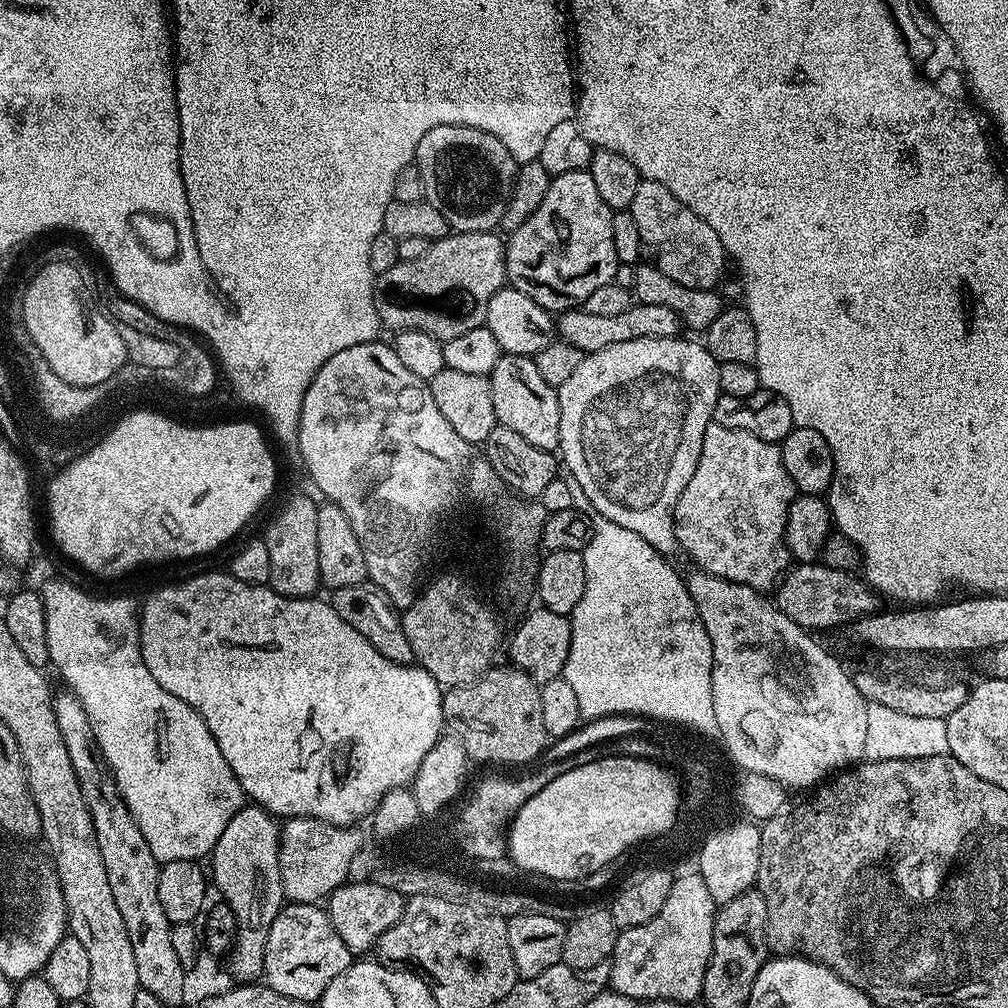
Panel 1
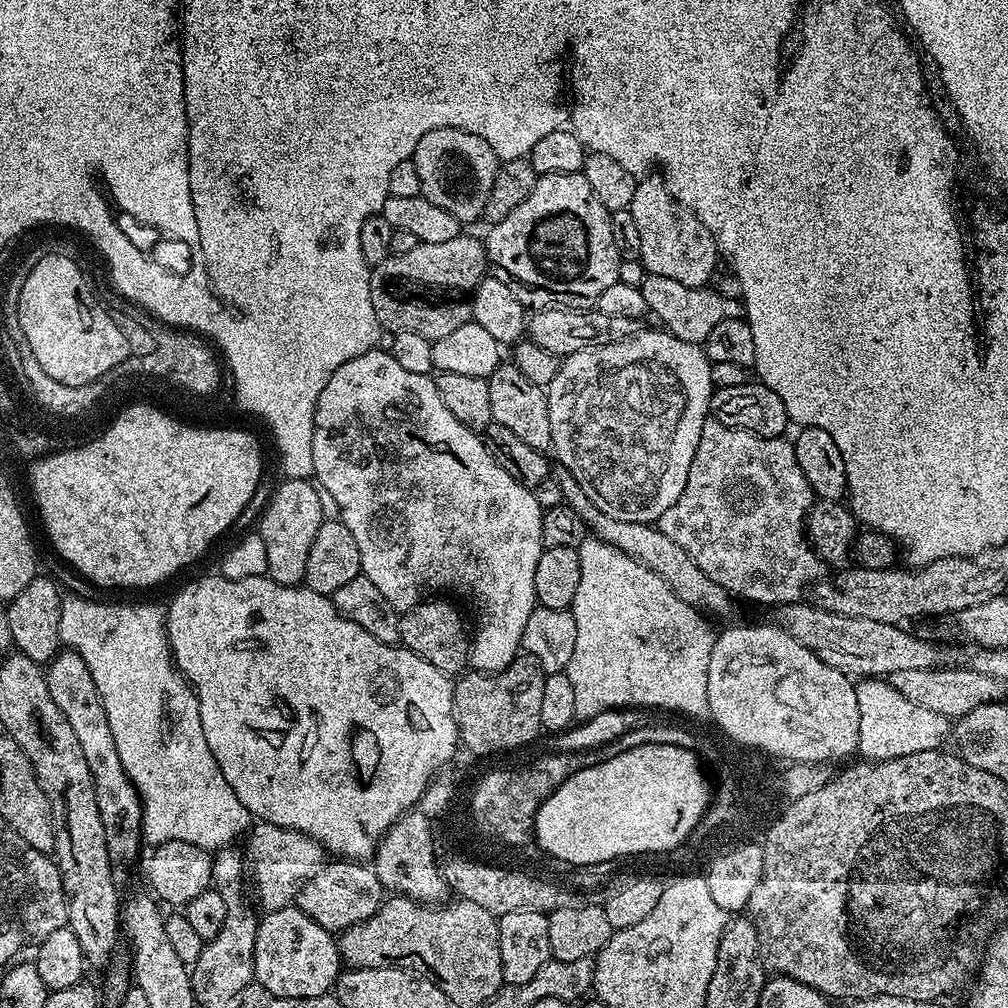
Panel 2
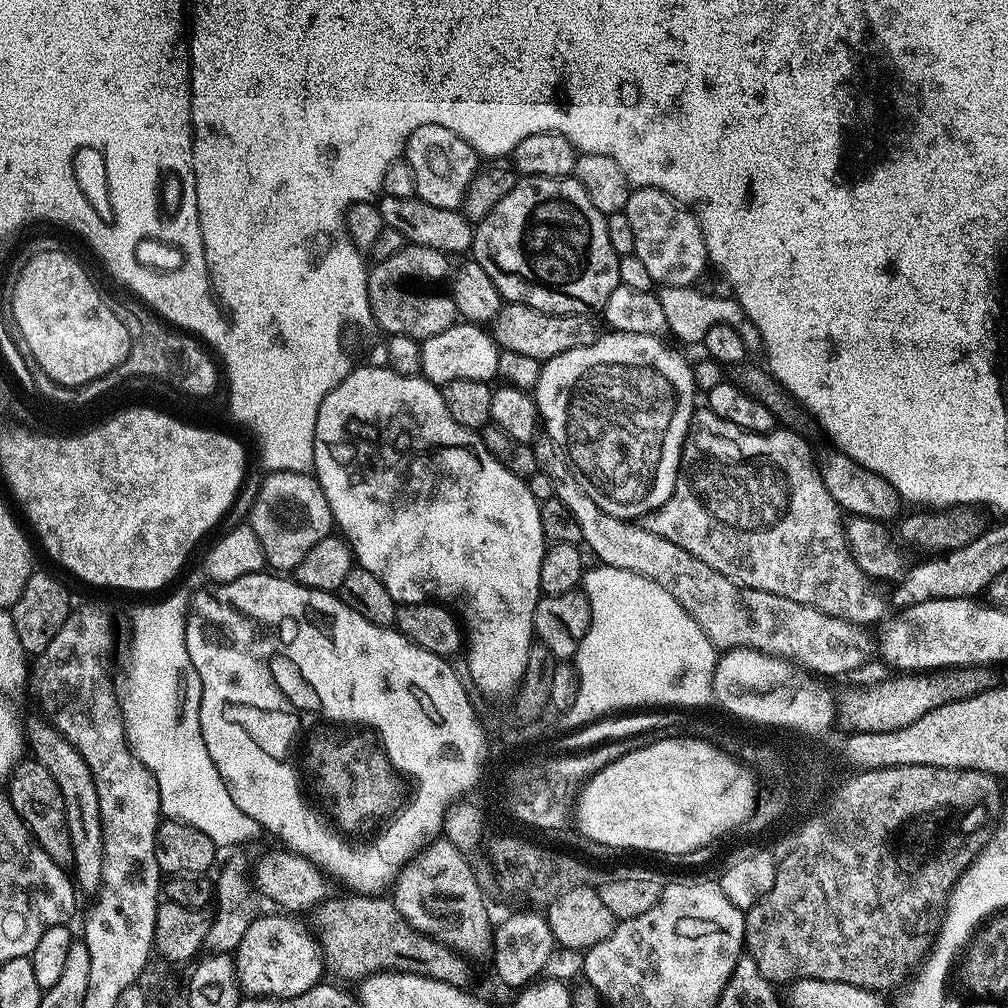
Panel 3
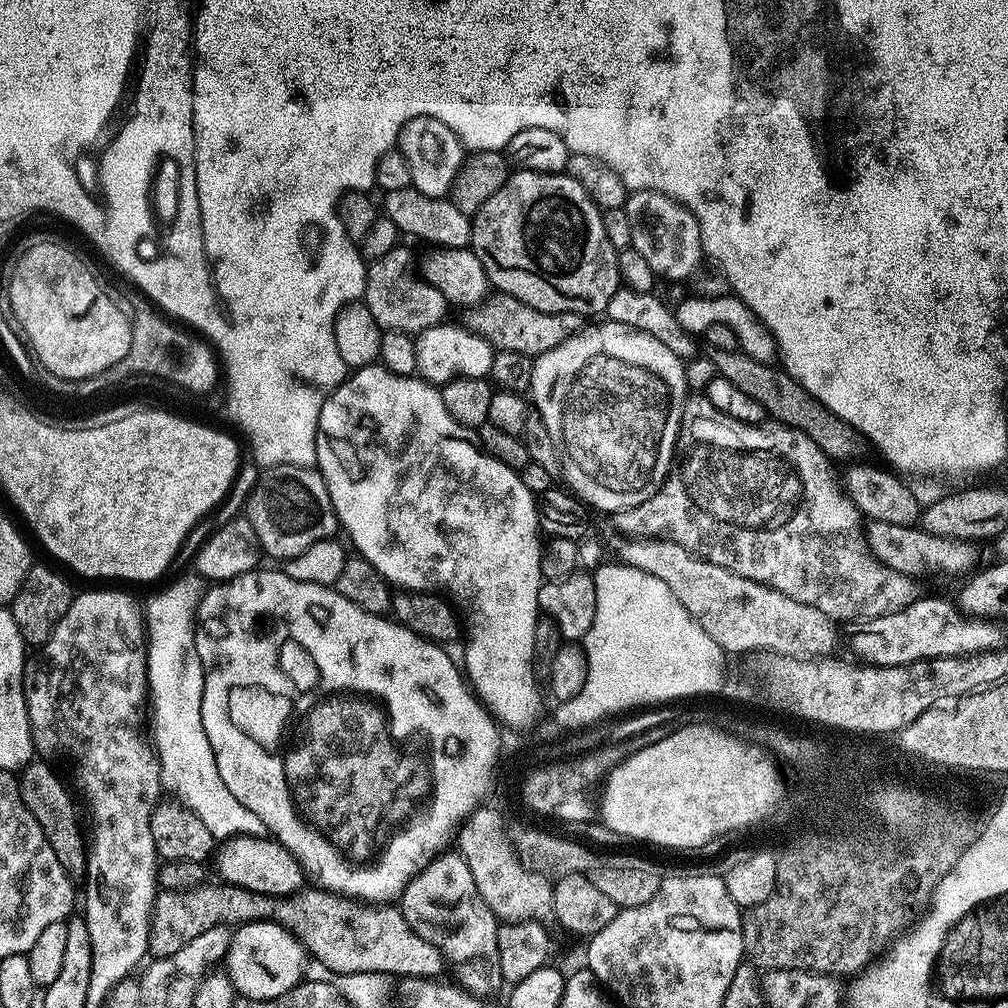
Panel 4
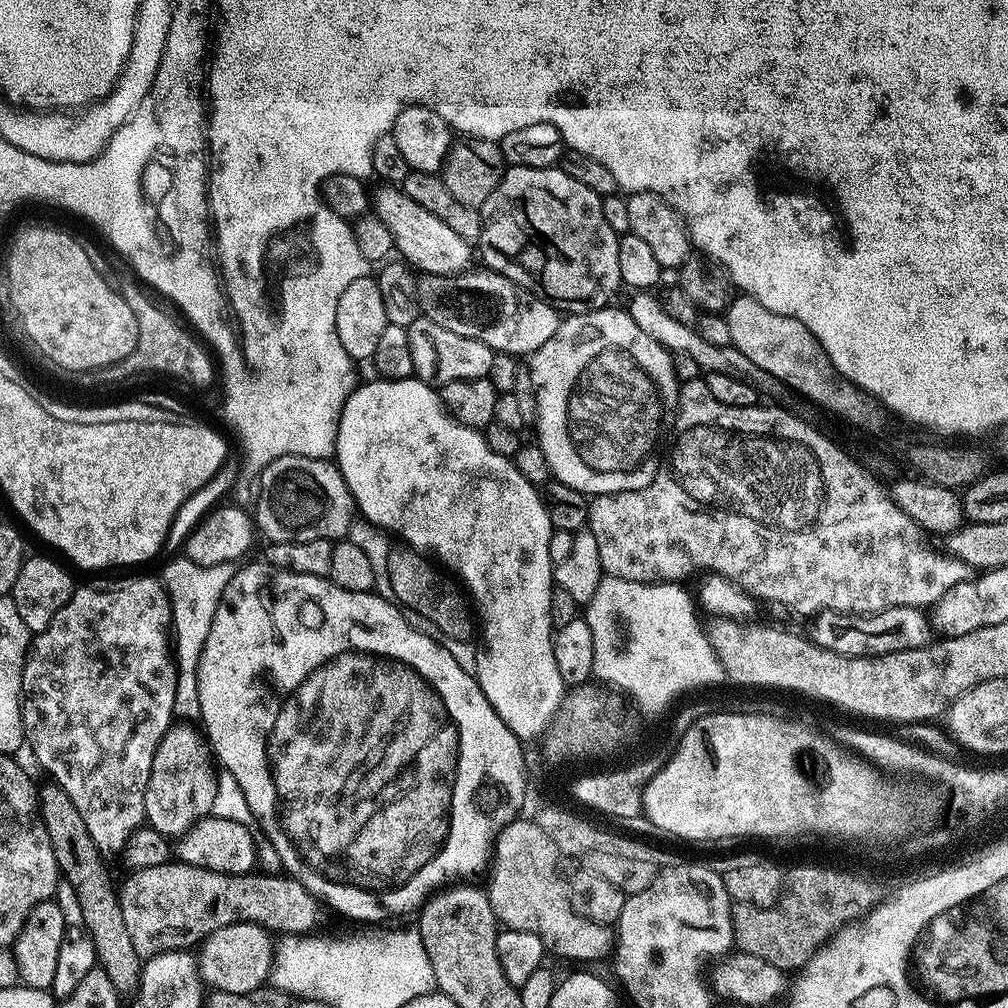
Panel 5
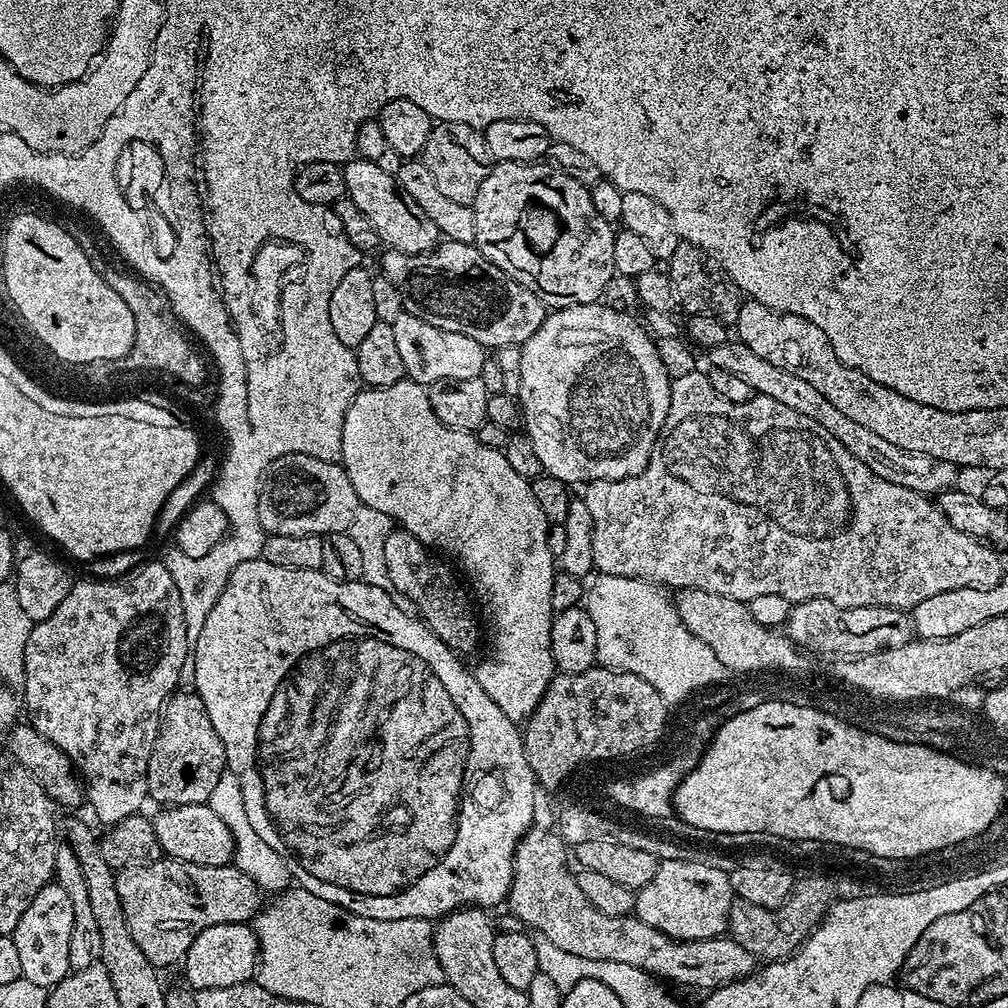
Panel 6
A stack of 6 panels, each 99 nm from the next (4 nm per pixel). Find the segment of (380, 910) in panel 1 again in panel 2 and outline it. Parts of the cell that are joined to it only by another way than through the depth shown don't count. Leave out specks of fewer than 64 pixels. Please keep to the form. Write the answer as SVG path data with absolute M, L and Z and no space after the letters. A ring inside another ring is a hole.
M340 858L335 862L337 864L325 863L324 867L318 870L318 874L314 874L314 878L302 885L294 904L307 916L314 918L318 926L322 926L327 932L339 934L358 922L370 919L384 903L386 889L382 886L375 867L347 858Z

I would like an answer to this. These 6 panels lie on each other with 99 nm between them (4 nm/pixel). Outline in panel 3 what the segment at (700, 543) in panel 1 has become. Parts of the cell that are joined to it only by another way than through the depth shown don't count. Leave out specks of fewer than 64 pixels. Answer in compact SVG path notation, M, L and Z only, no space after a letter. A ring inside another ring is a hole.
M706 406L697 407L692 413L692 421L688 427L688 436L692 439L692 444L684 444L684 448L696 448L696 452L716 452L716 456L736 456L736 452L744 452L744 456L768 456L772 464L783 464L787 469L789 480L792 481L792 500L788 503L786 515L788 520L784 524L776 524L772 532L736 532L736 548L728 544L728 548L720 548L724 556L708 556L701 558L714 570L718 570L726 578L730 578L736 584L741 584L744 588L754 590L766 590L770 594L778 594L782 598L790 598L794 602L802 602L806 606L814 606L831 616L843 616L845 618L860 618L864 616L863 623L872 626L876 620L876 611L880 604L871 596L864 592L866 577L859 566L852 561L852 556L848 552L848 544L844 541L844 529L842 525L842 512L837 507L834 498L826 490L826 485L822 482L822 474L817 468L817 459L814 457L814 449L803 440L796 432L780 432L773 430L766 432L747 432L734 422L726 422L726 418L718 418ZM732 556L748 556L744 564L724 564L724 560L732 560Z

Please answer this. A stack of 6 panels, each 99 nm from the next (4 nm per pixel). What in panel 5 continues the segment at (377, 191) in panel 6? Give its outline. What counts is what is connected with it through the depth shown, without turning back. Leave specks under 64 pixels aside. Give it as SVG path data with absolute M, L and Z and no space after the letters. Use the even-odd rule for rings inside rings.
M396 186L381 187L381 192L374 196L374 212L386 222L392 235L392 242L397 253L401 252L403 259L413 269L429 272L432 278L438 276L459 276L474 260L473 245L466 243L442 218L430 214L428 210L418 206L403 190Z

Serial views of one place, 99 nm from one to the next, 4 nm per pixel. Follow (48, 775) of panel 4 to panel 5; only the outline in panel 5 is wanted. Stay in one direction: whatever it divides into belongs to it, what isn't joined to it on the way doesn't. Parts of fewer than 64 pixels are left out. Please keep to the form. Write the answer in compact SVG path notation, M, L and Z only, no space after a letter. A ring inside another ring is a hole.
M55 782L47 783L39 785L38 803L46 834L50 834L50 846L54 846L60 875L74 890L78 906L82 906L82 922L94 942L99 967L114 982L117 992L135 993L140 986L142 957L134 950L134 942L130 942L130 930L126 930L126 918L122 918L117 885L112 885L112 878L104 866L105 857L101 856L98 846L94 846L94 838L90 838L90 830L86 830L78 806L70 802L70 794Z

